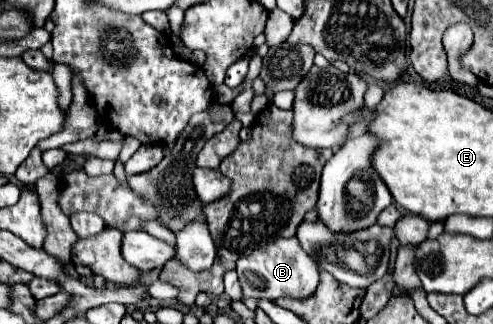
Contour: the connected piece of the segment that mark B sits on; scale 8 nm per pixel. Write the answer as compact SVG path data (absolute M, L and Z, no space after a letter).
M279 238L267 246L255 248L249 256L241 256L237 260L237 274L243 288L245 298L267 298L277 300L283 296L289 298L307 298L315 292L319 284L319 270L317 262L303 252L299 240L293 238Z

